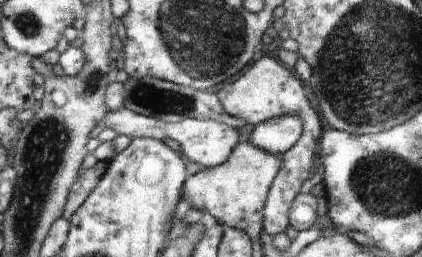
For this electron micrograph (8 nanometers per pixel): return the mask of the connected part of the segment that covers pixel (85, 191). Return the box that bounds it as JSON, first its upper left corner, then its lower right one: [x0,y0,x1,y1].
[62,161,109,220]

